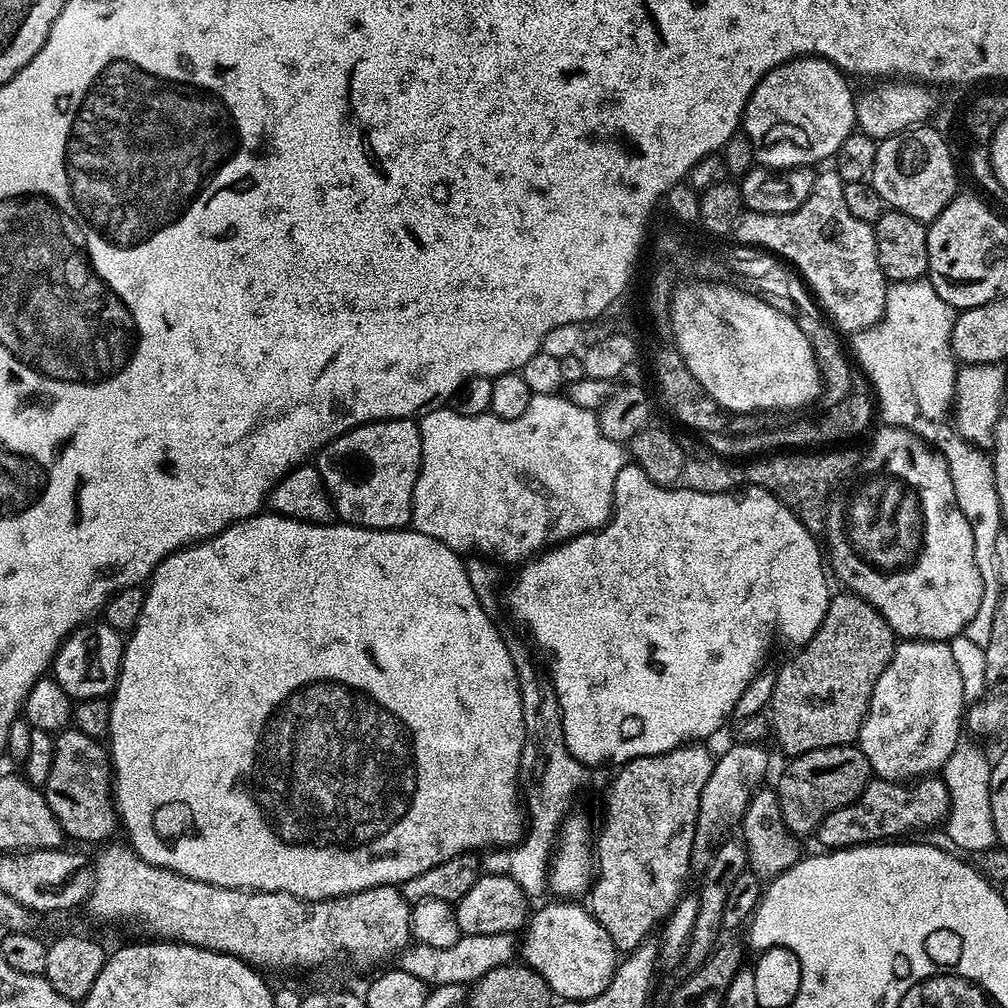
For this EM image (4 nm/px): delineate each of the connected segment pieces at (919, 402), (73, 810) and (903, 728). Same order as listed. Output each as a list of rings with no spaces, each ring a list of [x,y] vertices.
[[[921,278],[918,280],[909,280],[907,284],[898,284],[895,282],[888,284],[888,293],[886,294],[886,306],[884,307],[884,317],[880,319],[874,326],[867,328],[864,332],[857,332],[855,335],[851,337],[852,340],[852,348],[854,351],[856,351],[856,360],[855,363],[858,365],[860,363],[860,368],[862,371],[865,372],[866,375],[868,375],[868,380],[870,383],[872,383],[872,388],[874,391],[876,391],[876,398],[874,397],[875,403],[878,405],[878,416],[882,419],[884,419],[883,423],[885,425],[891,426],[893,428],[905,428],[907,432],[912,432],[915,436],[919,436],[921,440],[924,441],[925,444],[931,446],[935,451],[939,452],[941,456],[944,457],[944,461],[946,462],[946,466],[950,470],[950,482],[954,482],[954,498],[958,502],[958,510],[962,510],[962,514],[966,518],[966,522],[970,522],[970,534],[974,534],[974,562],[978,566],[978,574],[982,574],[982,602],[978,602],[978,610],[975,612],[974,615],[971,616],[971,618],[968,620],[968,623],[964,625],[962,629],[962,635],[966,638],[970,638],[970,642],[975,642],[977,646],[982,646],[983,648],[986,647],[986,645],[990,642],[990,630],[994,630],[994,610],[998,610],[998,602],[1000,601],[1000,593],[1002,591],[1002,583],[1000,579],[998,578],[998,574],[996,570],[993,568],[992,565],[992,555],[993,555],[993,545],[994,541],[997,540],[997,535],[1000,529],[1002,528],[1002,525],[1005,523],[1004,519],[1002,518],[1002,514],[1000,513],[1000,503],[998,502],[998,486],[996,485],[996,475],[994,474],[994,466],[992,465],[992,458],[991,455],[985,449],[983,448],[977,448],[975,444],[970,444],[968,441],[961,438],[960,433],[956,431],[955,427],[950,423],[950,413],[953,411],[954,408],[954,397],[956,395],[956,373],[958,371],[958,361],[955,356],[952,355],[952,327],[954,326],[954,322],[956,321],[958,312],[957,309],[950,307],[946,301],[940,297],[938,294],[938,290],[934,290],[934,286],[932,284],[929,284],[927,279]]]
[[[71,726],[55,733],[52,745],[54,758],[50,762],[42,791],[50,810],[54,810],[54,818],[58,818],[69,841],[81,840],[84,844],[96,844],[106,839],[118,828],[118,813],[114,803],[110,756],[105,745]]]
[[[909,640],[897,643],[896,653],[892,656],[892,661],[886,666],[886,670],[878,678],[878,682],[874,686],[874,694],[868,703],[868,716],[864,720],[864,725],[860,727],[858,737],[858,746],[862,750],[862,754],[866,754],[866,762],[870,762],[873,773],[881,780],[898,780],[901,782],[911,781],[913,778],[923,778],[929,774],[935,773],[937,770],[943,769],[946,758],[950,758],[950,754],[961,743],[960,736],[960,719],[965,719],[966,701],[964,699],[964,691],[962,690],[962,677],[958,675],[958,666],[954,663],[954,654],[951,647],[947,643],[937,642],[935,640]]]

